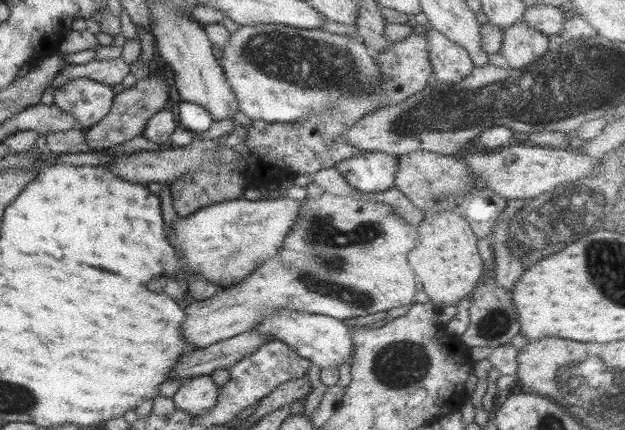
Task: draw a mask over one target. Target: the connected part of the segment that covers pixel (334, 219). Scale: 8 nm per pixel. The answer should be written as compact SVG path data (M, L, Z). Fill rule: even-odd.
M353 192L350 196L336 196L334 194L322 193L322 195L310 198L307 196L303 199L305 202L301 208L301 214L297 216L299 219L295 227L288 233L283 245L278 249L276 256L265 260L250 276L246 277L241 283L234 285L232 288L218 290L217 294L207 300L201 302L189 301L184 304L184 313L186 320L182 322L182 337L186 339L186 343L190 343L194 349L208 348L211 345L216 345L218 342L228 340L232 336L243 334L246 331L252 331L256 328L256 324L260 324L264 318L274 316L276 310L290 310L290 312L308 312L308 314L330 316L340 321L346 321L349 318L358 318L358 316L367 316L376 314L377 312L387 312L393 308L400 306L413 305L415 303L414 296L417 292L416 284L417 277L413 272L413 268L408 260L410 251L420 242L418 228L412 228L408 221L396 214L392 206L384 202L374 201L368 197L362 197L363 193Z

